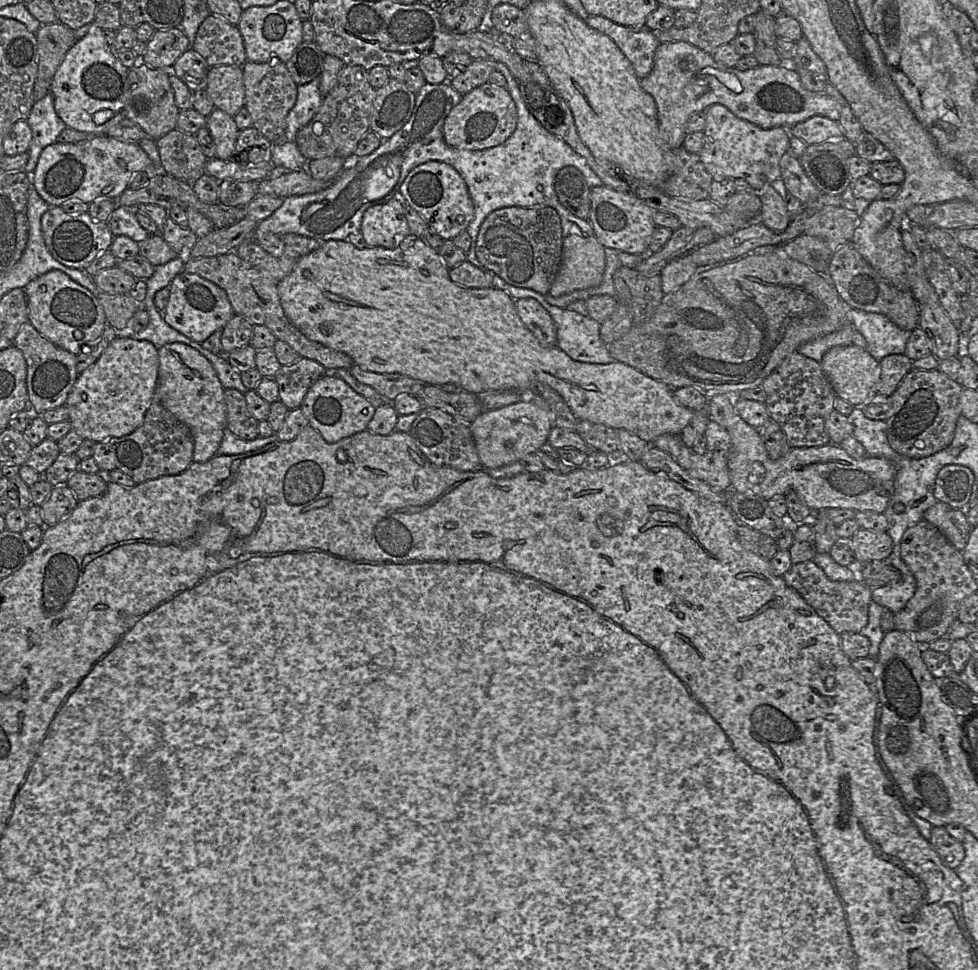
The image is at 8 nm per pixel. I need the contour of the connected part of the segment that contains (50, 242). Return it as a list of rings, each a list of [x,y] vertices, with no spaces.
[[[51,206],[43,214],[41,230],[47,249],[57,261],[67,267],[82,270],[107,251],[115,237],[107,222],[95,220],[88,212],[66,213],[61,206]]]

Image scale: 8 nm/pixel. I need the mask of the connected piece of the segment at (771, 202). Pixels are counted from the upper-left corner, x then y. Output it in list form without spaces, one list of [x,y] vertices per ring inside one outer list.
[[[772,185],[763,190],[752,191],[759,192],[762,203],[759,221],[774,232],[784,231],[792,217],[787,211],[783,197],[779,195]]]

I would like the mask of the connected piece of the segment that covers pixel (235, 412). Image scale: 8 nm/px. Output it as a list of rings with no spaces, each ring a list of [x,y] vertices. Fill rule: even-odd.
[[[225,389],[226,427],[236,437],[251,441],[258,434],[258,423],[249,412],[245,395],[236,389]]]

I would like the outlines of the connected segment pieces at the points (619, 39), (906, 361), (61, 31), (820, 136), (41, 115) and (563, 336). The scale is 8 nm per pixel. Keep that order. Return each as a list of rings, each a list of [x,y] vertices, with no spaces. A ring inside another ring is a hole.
[[[591,16],[586,24],[609,36],[631,62],[636,76],[640,79],[650,74],[653,68],[654,53],[660,42],[654,31],[644,28],[631,28],[619,25],[603,16]]]
[[[892,354],[879,361],[878,394],[890,397],[905,375],[912,370],[912,360],[904,354]]]
[[[57,21],[43,24],[35,35],[38,44],[37,79],[51,84],[67,52],[76,42],[75,30]]]
[[[818,115],[795,124],[788,130],[790,135],[801,139],[808,145],[844,138],[838,121]]]
[[[51,92],[34,103],[26,121],[32,130],[32,140],[27,151],[29,159],[24,171],[32,174],[43,149],[58,142],[58,136],[67,126],[55,112],[54,96]]]
[[[492,274],[493,287],[499,288],[508,293],[514,300],[519,298],[532,297],[542,304],[549,312],[557,329],[557,347],[563,350],[569,357],[576,361],[594,363],[594,364],[609,364],[616,361],[608,352],[607,344],[600,338],[600,323],[593,320],[589,316],[584,316],[576,311],[573,311],[574,305],[581,302],[577,300],[569,304],[566,308],[561,308],[548,303],[543,295],[527,288],[513,286],[504,281],[500,276]]]

